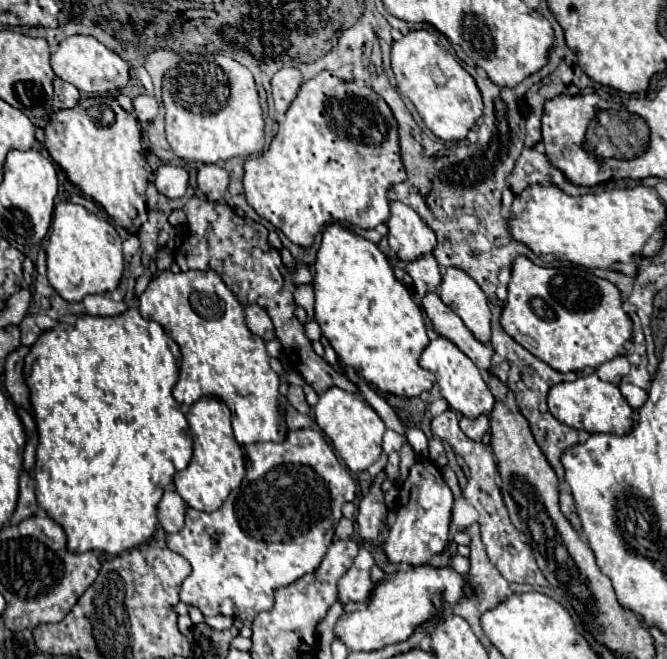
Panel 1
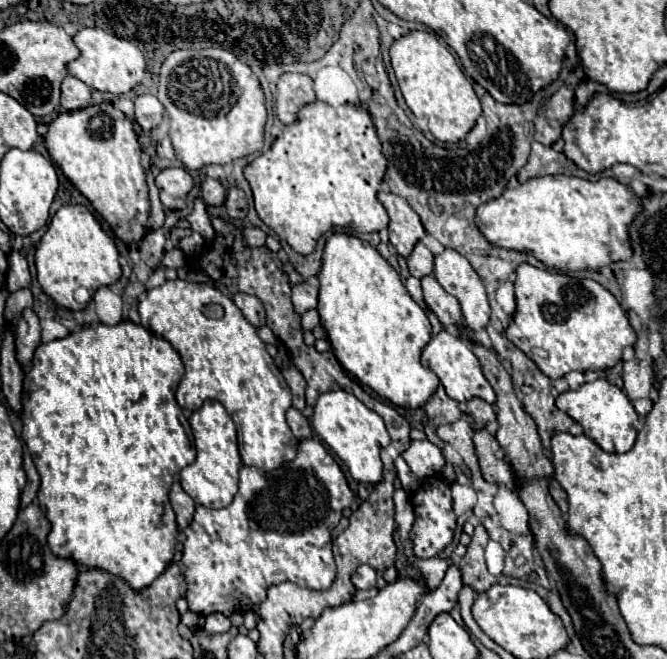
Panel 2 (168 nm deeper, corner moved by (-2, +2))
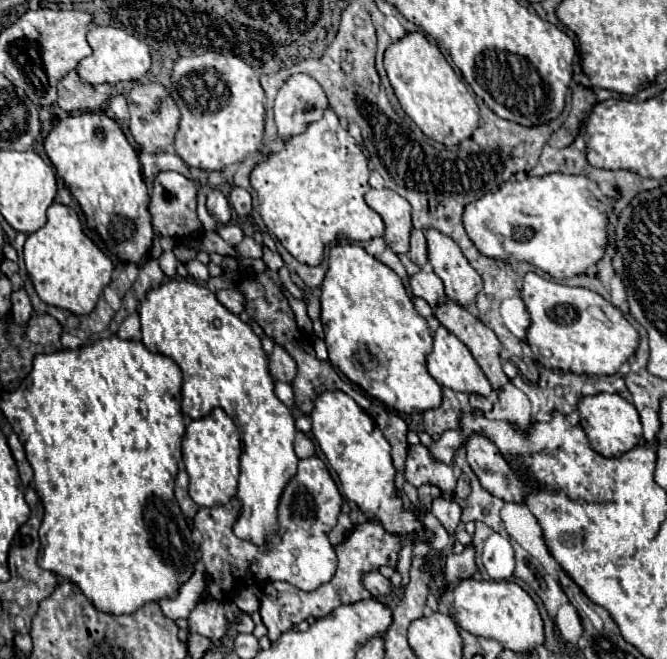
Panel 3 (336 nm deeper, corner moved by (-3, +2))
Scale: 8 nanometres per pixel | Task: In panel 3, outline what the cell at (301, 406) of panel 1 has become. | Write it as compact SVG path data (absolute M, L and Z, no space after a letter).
M275 345L275 351L269 355L269 369L275 379L293 385L293 379L297 375L297 365L291 359L291 355L287 355L287 351L283 351L281 345Z

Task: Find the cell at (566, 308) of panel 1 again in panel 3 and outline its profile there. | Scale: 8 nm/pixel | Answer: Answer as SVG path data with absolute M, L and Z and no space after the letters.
M527 273L523 277L521 297L531 317L525 339L533 359L545 369L599 377L615 375L639 345L639 333L635 327L617 307L591 289L567 287L537 273Z

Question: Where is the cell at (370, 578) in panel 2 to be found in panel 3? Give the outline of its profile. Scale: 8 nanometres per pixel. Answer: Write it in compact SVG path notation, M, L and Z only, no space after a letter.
M379 571L363 573L361 583L363 583L363 587L365 587L373 597L381 597L381 595L387 595L387 593L391 591L391 583L389 583L389 579L385 579Z

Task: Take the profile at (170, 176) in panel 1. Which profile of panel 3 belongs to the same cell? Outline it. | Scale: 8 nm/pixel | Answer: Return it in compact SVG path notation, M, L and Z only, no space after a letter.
M163 171L155 177L149 211L153 215L155 231L161 235L169 235L177 241L187 241L193 233L201 229L201 221L197 217L197 187L191 179L187 179L181 173Z

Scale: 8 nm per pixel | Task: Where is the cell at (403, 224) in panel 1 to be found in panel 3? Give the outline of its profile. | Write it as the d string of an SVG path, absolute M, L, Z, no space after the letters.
M371 189L365 195L367 205L381 215L385 221L385 241L399 255L409 253L409 237L411 237L411 205L407 199L397 195L391 189Z

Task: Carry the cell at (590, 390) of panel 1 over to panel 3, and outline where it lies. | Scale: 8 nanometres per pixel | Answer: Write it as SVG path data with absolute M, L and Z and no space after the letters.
M595 393L595 395L585 395L581 397L579 405L579 415L581 415L581 427L589 437L591 447L603 455L603 457L619 457L633 449L635 445L641 443L643 431L641 431L641 421L639 413L633 403L623 399L619 393Z

